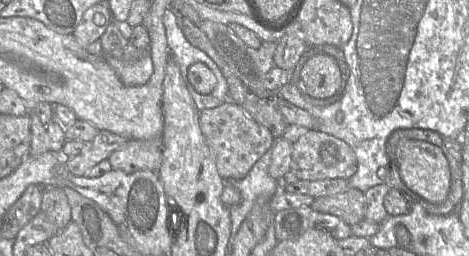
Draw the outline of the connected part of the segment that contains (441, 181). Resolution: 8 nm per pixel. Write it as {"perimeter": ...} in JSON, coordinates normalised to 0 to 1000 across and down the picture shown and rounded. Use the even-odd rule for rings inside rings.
{"perimeter":[[[859,547],[846,566],[844,621],[853,688],[874,742],[923,797],[951,781],[962,684],[955,625],[936,574],[900,547]]]}

